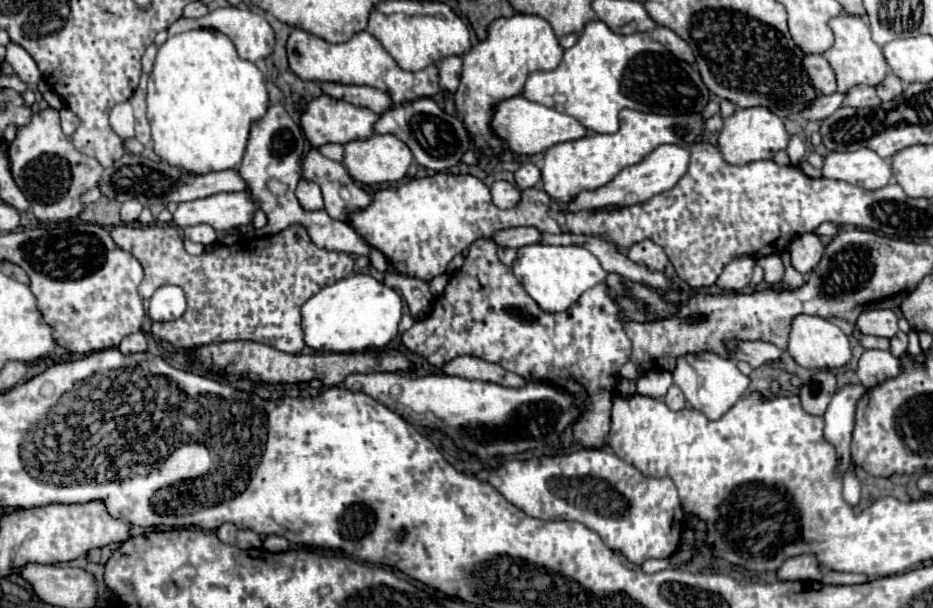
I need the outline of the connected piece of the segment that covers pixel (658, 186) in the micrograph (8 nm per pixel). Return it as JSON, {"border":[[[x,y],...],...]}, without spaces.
{"border":[[[663,144],[655,148],[647,158],[643,158],[639,164],[625,168],[611,184],[605,184],[603,188],[597,188],[595,192],[581,192],[575,202],[571,202],[567,208],[569,210],[595,210],[595,208],[605,208],[607,204],[613,206],[631,206],[637,202],[645,202],[655,194],[671,190],[685,174],[689,168],[691,152],[687,146],[677,146],[677,144]]]}

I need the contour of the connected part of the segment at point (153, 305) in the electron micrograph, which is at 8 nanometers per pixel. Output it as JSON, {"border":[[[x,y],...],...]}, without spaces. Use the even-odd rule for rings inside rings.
{"border":[[[161,286],[149,300],[149,318],[153,322],[171,322],[185,312],[185,294],[179,286]]]}

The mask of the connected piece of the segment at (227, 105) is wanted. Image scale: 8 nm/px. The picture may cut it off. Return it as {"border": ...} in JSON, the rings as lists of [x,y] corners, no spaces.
{"border":[[[189,30],[177,36],[169,36],[159,48],[155,68],[149,74],[147,86],[147,120],[153,134],[155,154],[177,168],[187,172],[215,172],[237,168],[245,154],[247,138],[255,122],[259,122],[269,108],[265,78],[253,62],[241,60],[231,40],[213,30]]]}

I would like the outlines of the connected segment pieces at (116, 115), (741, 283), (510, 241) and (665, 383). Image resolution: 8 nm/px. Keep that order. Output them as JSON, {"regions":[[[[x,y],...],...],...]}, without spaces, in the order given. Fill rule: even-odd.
{"regions":[[[[121,102],[111,110],[111,128],[123,142],[135,136],[135,118],[129,102]]],[[[755,258],[733,260],[733,262],[729,262],[725,266],[723,274],[717,280],[717,286],[721,286],[727,292],[737,292],[737,290],[741,290],[741,288],[751,284],[753,268],[755,268]]],[[[507,228],[493,232],[489,238],[501,248],[521,248],[527,244],[537,244],[541,240],[541,232],[537,228]]],[[[667,370],[647,372],[647,374],[639,376],[637,392],[643,396],[651,396],[651,398],[663,398],[671,384],[673,384],[673,374]]]]}

